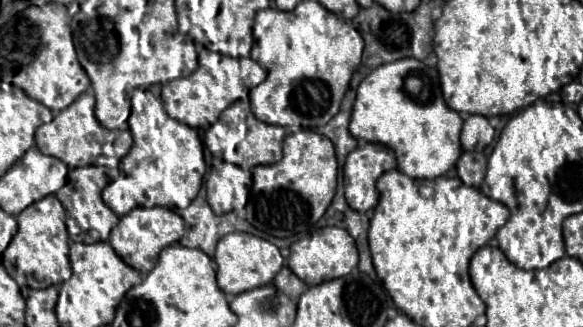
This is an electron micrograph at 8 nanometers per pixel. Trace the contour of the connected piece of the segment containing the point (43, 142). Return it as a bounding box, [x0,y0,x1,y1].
[36,89,133,168]

